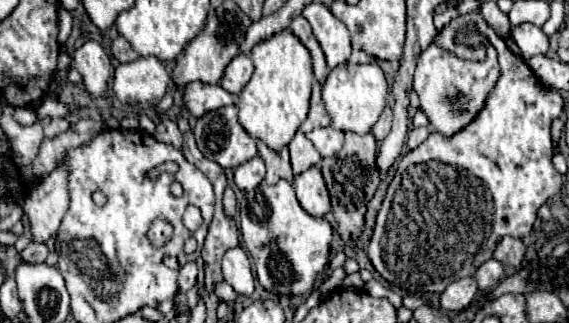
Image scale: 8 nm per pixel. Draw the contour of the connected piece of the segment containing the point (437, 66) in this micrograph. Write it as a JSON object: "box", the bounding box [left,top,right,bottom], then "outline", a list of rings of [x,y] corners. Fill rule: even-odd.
{"box":[412,43,498,137],"outline":[[[432,43],[418,57],[412,88],[420,97],[420,109],[428,115],[430,127],[450,137],[470,124],[484,107],[486,93],[490,93],[494,81],[498,81],[498,73],[496,51],[488,53],[486,61],[462,61]]]}

